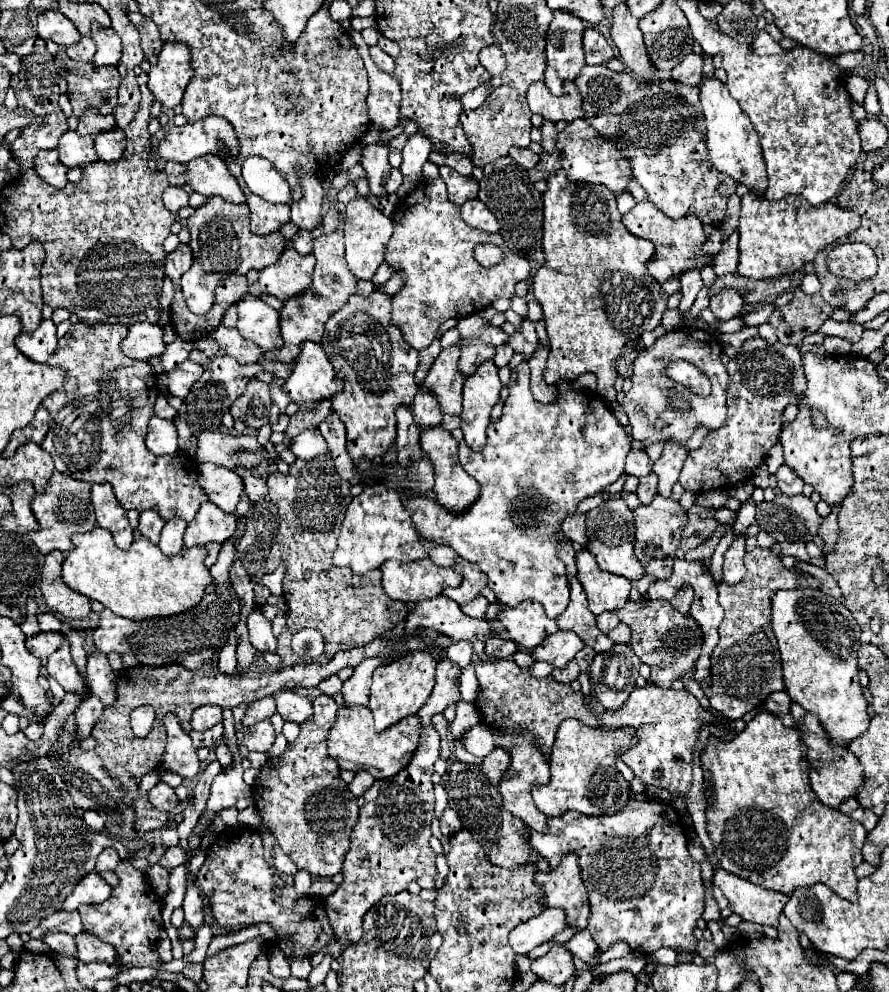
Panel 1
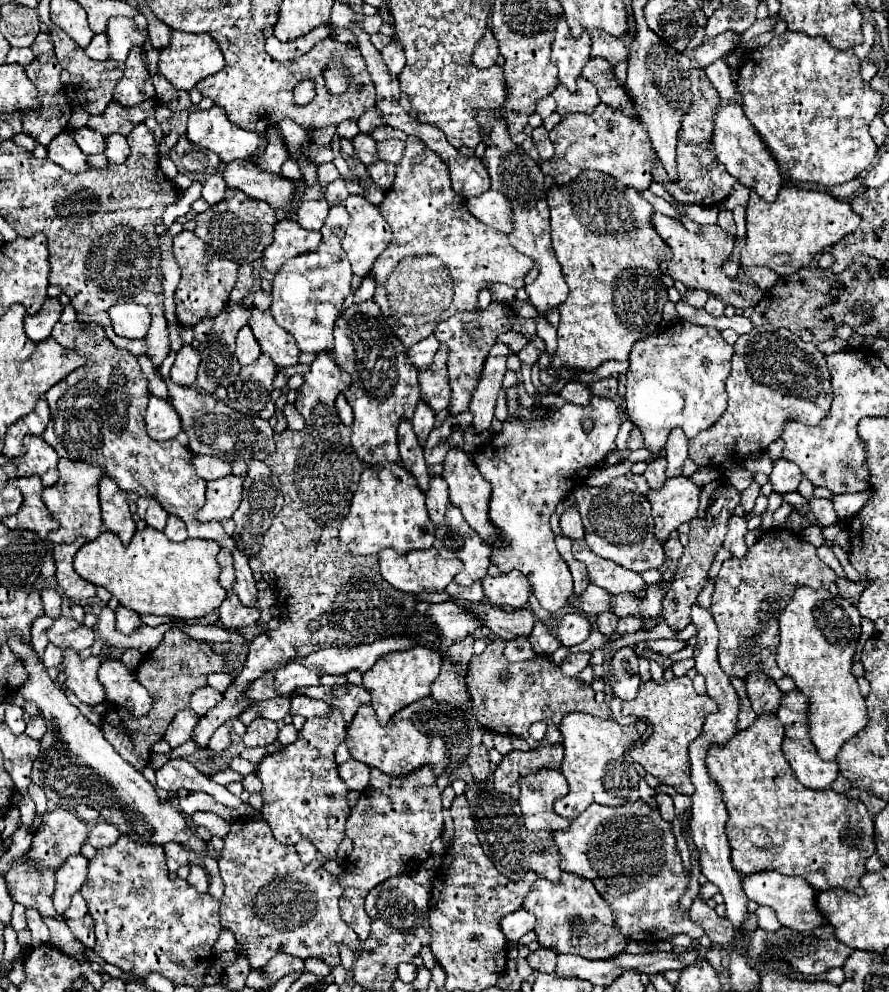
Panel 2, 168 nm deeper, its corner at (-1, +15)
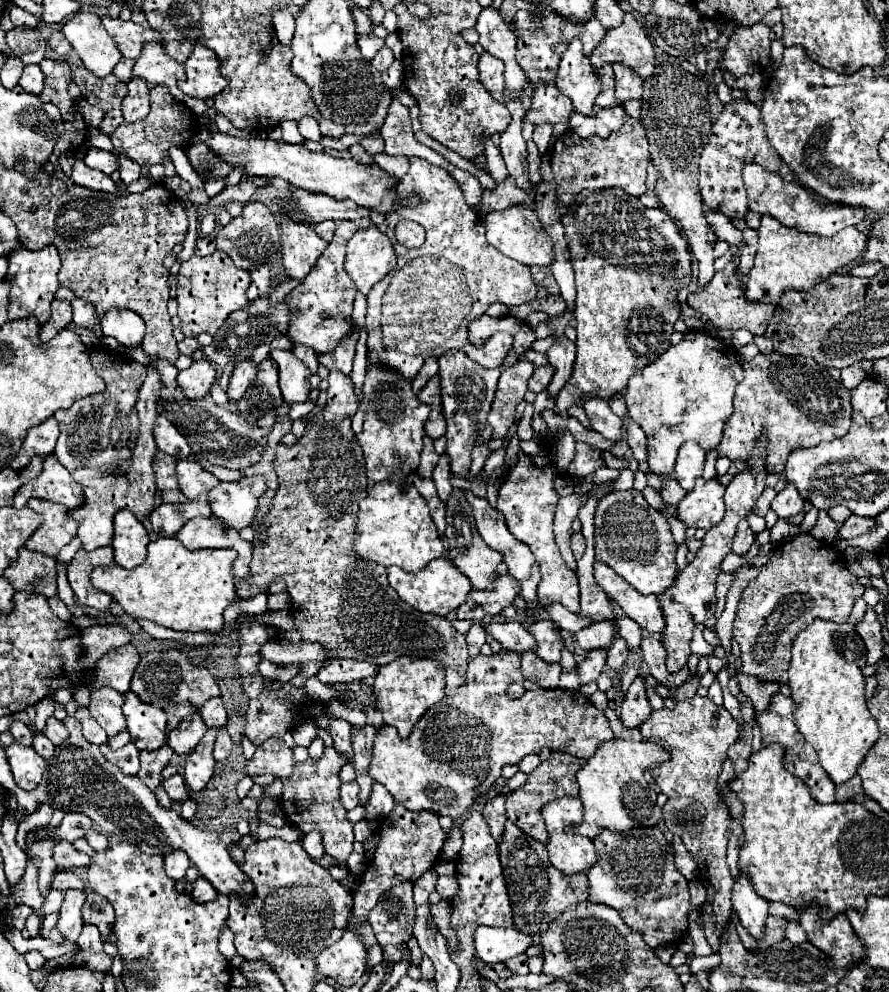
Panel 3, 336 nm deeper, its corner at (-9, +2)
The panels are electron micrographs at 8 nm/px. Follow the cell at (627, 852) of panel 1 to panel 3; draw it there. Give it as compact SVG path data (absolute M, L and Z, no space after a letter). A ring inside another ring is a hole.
M634 828L626 834L610 834L608 830L602 830L598 838L594 838L594 846L598 850L598 862L586 872L590 882L590 902L610 906L618 910L622 920L632 926L632 930L638 930L644 934L644 942L650 948L658 948L662 944L674 944L678 942L686 930L688 930L688 906L690 906L690 894L688 894L688 880L676 870L674 866L674 848L666 842L660 828Z

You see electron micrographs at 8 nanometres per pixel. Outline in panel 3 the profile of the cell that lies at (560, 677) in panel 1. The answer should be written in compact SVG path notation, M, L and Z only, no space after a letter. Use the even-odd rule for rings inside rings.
M598 648L598 650L590 650L586 654L586 658L578 664L578 674L580 674L580 682L592 682L598 678L598 674L602 672L604 664L608 658L608 650L606 648Z

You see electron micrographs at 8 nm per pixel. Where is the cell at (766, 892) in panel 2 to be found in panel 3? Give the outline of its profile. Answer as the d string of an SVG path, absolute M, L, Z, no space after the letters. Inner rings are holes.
M814 904L804 906L800 914L800 924L808 934L808 940L818 946L824 954L828 954L836 968L846 968L854 962L860 962L864 958L864 944L860 938L856 938L846 914L838 914L830 920L830 924L824 924L818 918L818 910L814 910Z

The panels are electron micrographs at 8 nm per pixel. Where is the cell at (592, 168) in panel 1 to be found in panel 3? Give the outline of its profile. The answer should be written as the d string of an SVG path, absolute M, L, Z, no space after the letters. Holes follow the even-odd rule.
M626 118L622 130L610 134L610 138L580 138L572 130L566 130L558 136L554 146L586 146L586 154L570 154L570 148L552 150L552 174L556 182L556 196L562 204L574 202L580 190L602 190L602 188L622 188L630 196L640 196L646 192L646 166L650 164L648 138L642 126L642 120Z

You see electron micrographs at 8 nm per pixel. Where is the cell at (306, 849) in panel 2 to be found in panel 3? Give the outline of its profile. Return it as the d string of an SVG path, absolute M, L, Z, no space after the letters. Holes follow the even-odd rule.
M312 830L312 832L308 832L308 834L304 836L302 846L304 846L304 850L308 852L308 856L310 856L310 858L314 858L314 860L320 860L320 858L324 856L322 834L320 834L320 832L316 832L316 830Z

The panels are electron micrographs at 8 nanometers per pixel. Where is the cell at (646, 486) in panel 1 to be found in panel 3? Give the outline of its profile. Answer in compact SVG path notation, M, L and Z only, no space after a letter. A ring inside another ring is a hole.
M666 478L664 480L664 486L662 486L662 500L664 500L664 504L668 504L668 506L678 506L678 502L686 496L688 492L676 482L676 480L672 480L672 478Z

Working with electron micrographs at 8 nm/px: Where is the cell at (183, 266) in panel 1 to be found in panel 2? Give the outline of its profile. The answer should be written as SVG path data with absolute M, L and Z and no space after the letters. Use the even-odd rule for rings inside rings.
M182 231L180 235L174 237L174 259L182 271L182 279L176 289L178 323L184 327L194 327L198 321L202 321L206 317L216 317L228 303L230 291L232 291L236 277L238 277L238 265L234 261L218 257L213 257L208 261L204 255L202 241L192 231ZM216 267L220 269L217 271Z

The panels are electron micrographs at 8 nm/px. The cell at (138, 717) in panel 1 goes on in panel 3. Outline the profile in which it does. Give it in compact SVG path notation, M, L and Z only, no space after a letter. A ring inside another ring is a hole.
M126 692L124 694L126 702L122 706L126 722L128 722L128 732L132 736L132 744L138 750L160 750L166 746L166 714L162 708L142 704L134 694Z

